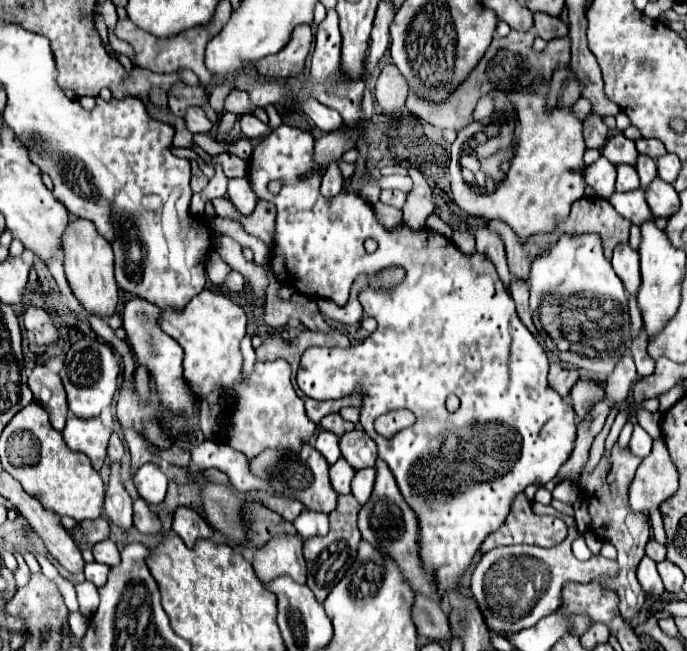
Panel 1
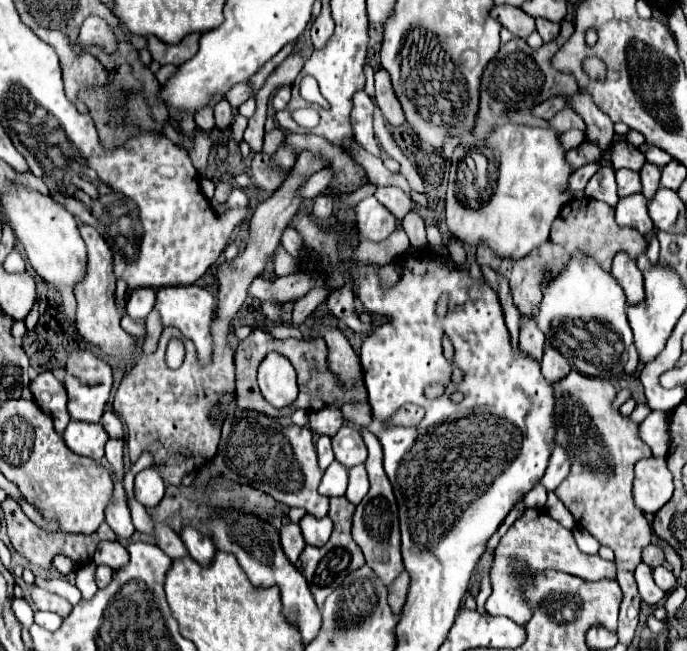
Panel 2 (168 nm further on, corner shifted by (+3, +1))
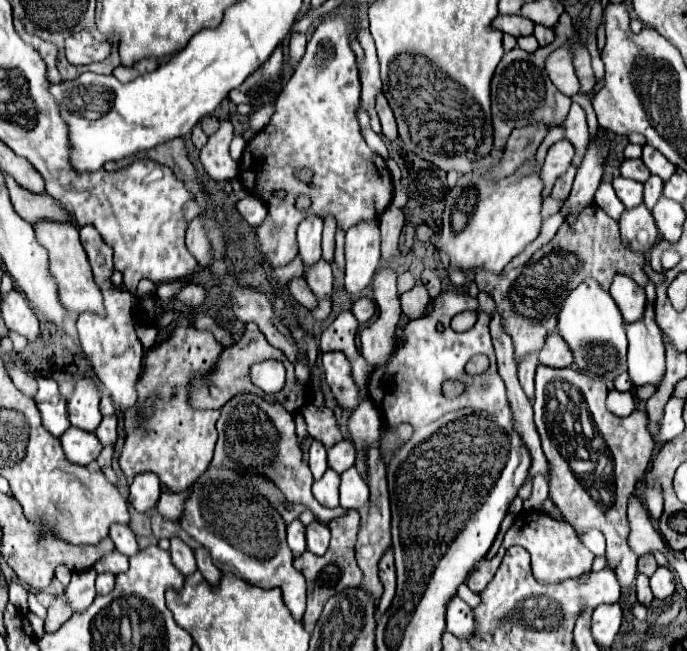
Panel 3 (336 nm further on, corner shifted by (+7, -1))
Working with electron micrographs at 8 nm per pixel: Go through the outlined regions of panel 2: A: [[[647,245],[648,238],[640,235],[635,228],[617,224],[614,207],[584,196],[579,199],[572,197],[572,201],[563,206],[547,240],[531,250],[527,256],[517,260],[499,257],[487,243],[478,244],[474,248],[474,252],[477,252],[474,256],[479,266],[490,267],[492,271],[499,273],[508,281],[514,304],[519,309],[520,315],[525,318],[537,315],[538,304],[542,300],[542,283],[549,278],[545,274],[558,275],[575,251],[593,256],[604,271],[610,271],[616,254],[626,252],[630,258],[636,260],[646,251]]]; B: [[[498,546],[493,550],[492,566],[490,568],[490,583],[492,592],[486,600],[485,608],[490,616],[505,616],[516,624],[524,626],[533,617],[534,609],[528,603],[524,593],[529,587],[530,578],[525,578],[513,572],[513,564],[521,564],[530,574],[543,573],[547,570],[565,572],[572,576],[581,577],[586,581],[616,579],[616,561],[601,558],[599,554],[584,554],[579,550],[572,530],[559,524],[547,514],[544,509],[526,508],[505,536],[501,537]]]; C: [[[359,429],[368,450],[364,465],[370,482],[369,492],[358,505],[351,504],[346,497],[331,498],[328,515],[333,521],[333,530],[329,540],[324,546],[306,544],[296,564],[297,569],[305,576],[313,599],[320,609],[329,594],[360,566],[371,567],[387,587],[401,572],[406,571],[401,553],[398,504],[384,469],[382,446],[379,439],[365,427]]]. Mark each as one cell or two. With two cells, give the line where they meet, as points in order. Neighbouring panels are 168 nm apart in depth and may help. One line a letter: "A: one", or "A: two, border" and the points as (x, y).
A: one
B: one
C: two, border (356, 505), (351, 517), (351, 536), (362, 552), (366, 564)

